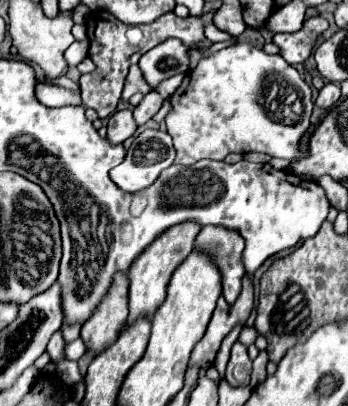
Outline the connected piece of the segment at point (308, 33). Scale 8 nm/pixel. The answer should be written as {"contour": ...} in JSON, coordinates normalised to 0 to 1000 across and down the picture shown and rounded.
{"contour":[[[920,39],[897,42],[891,49],[879,49],[868,79],[845,79],[845,84],[787,84],[787,108],[805,113],[810,143],[828,158],[862,158],[862,153],[874,153],[891,138],[908,94],[937,69],[943,69],[943,54],[931,44]]]}

